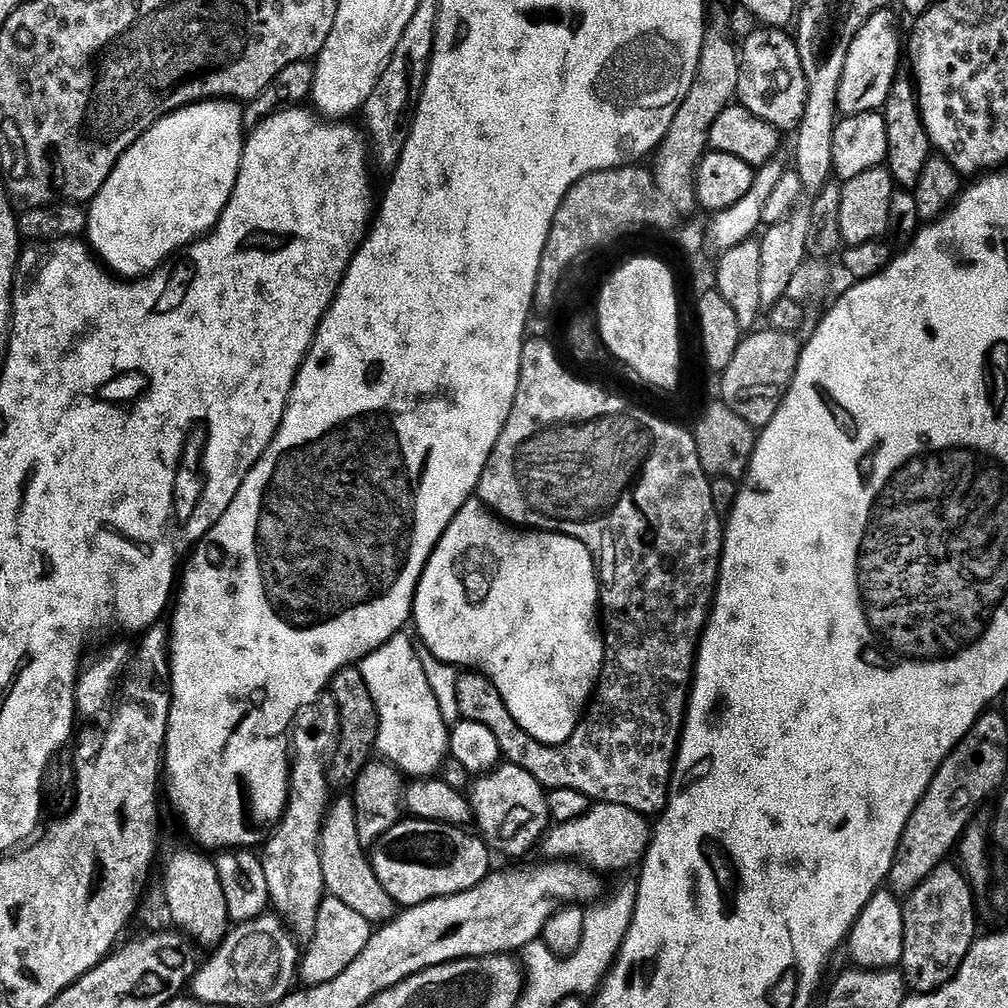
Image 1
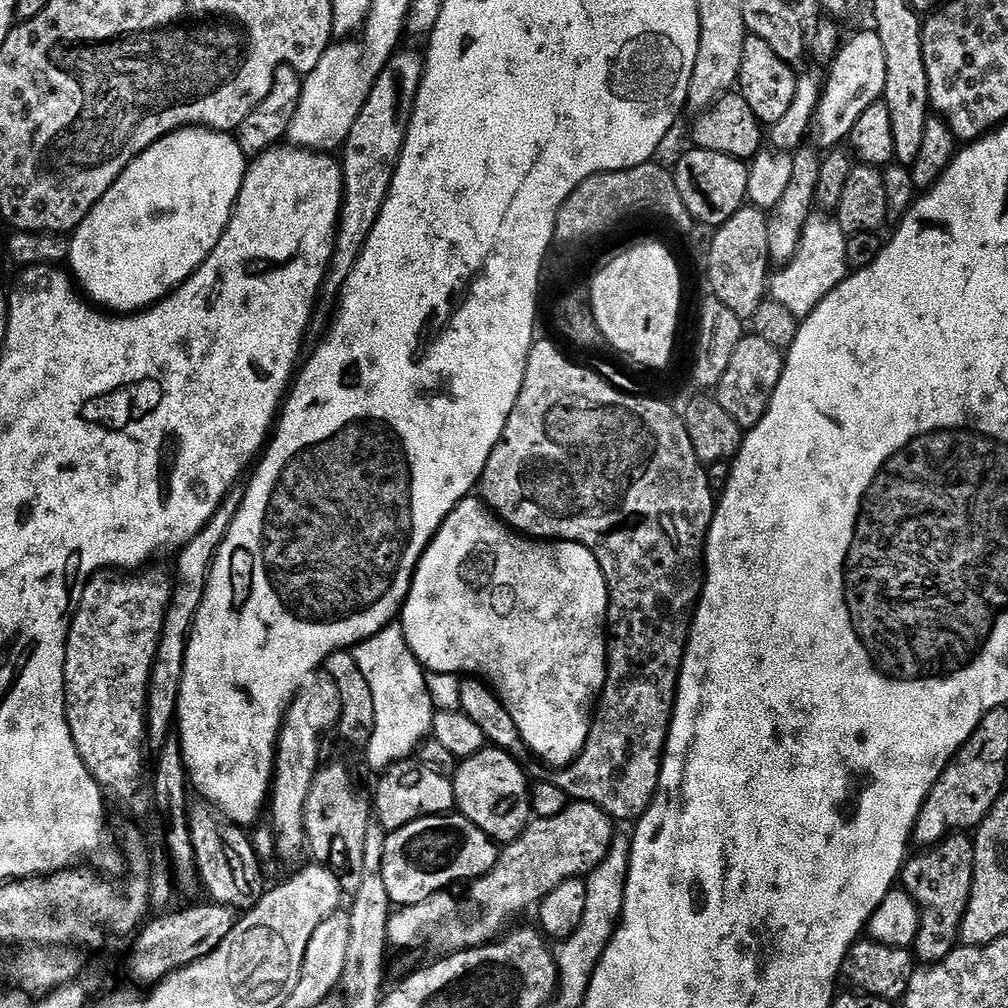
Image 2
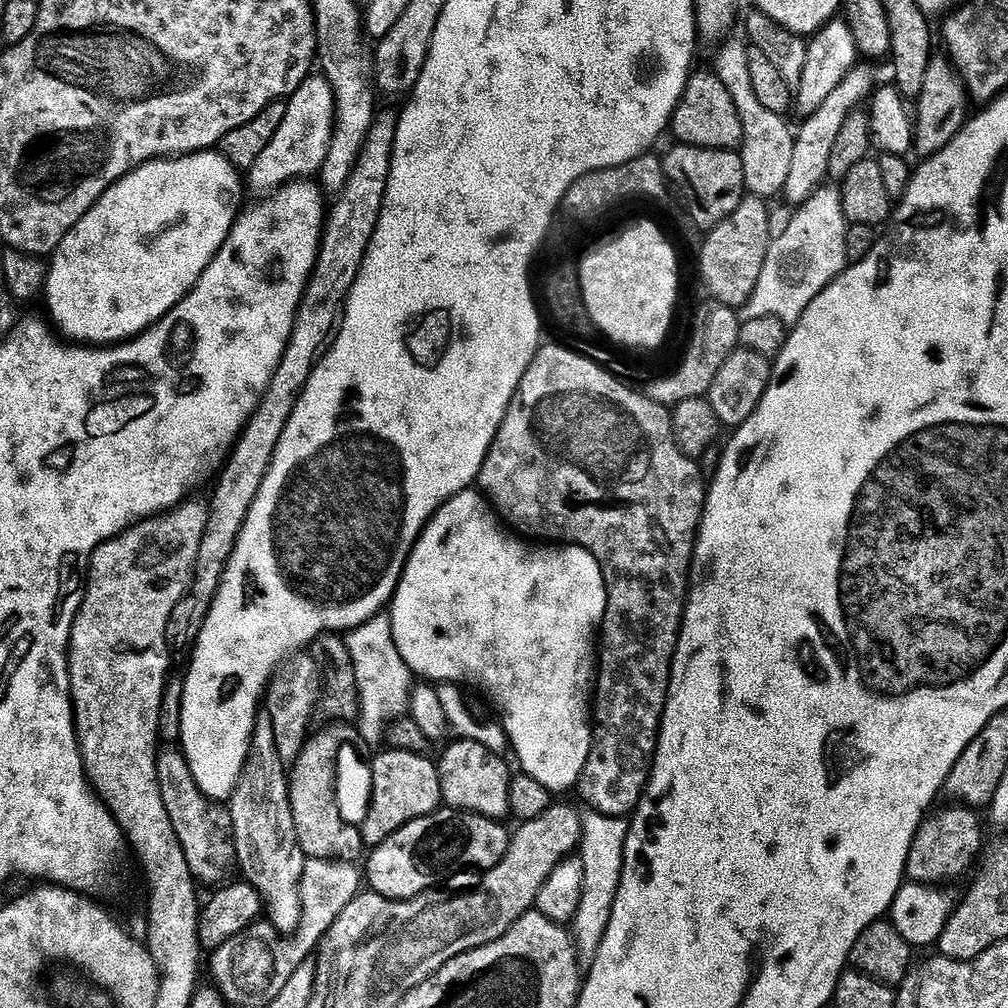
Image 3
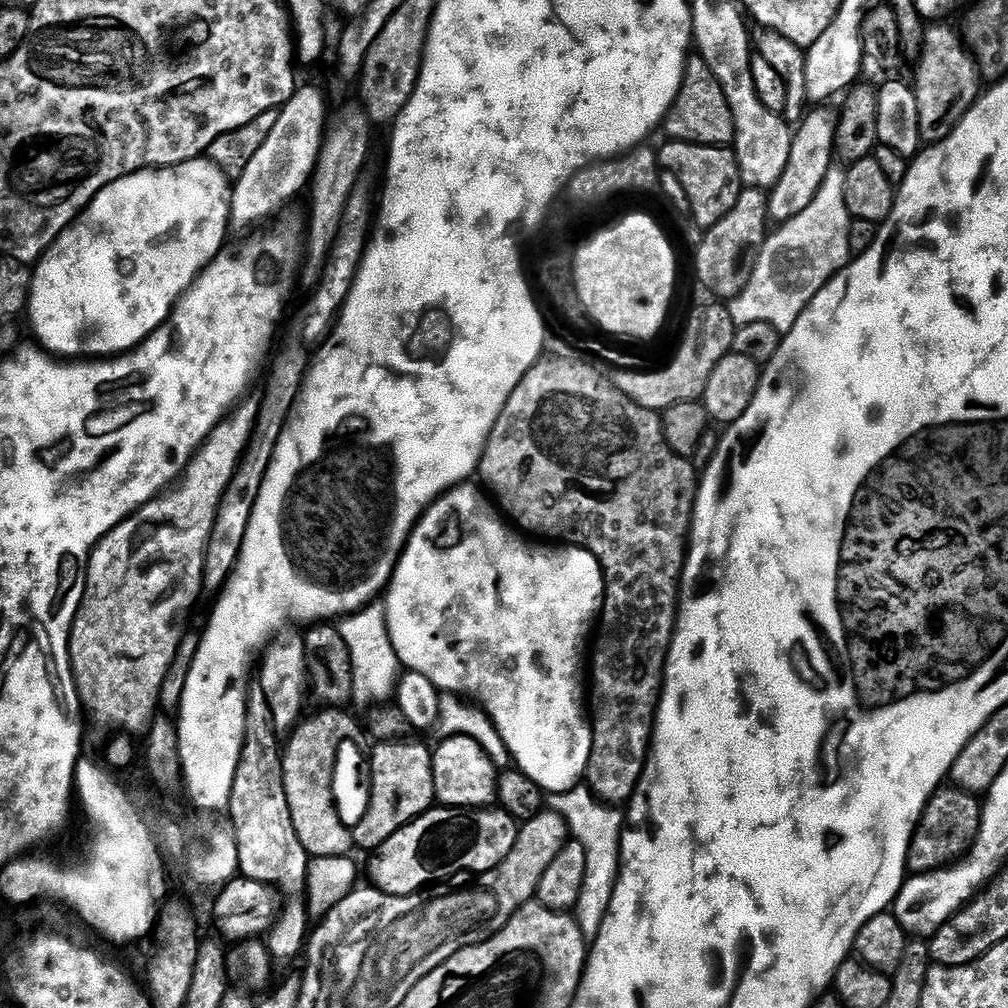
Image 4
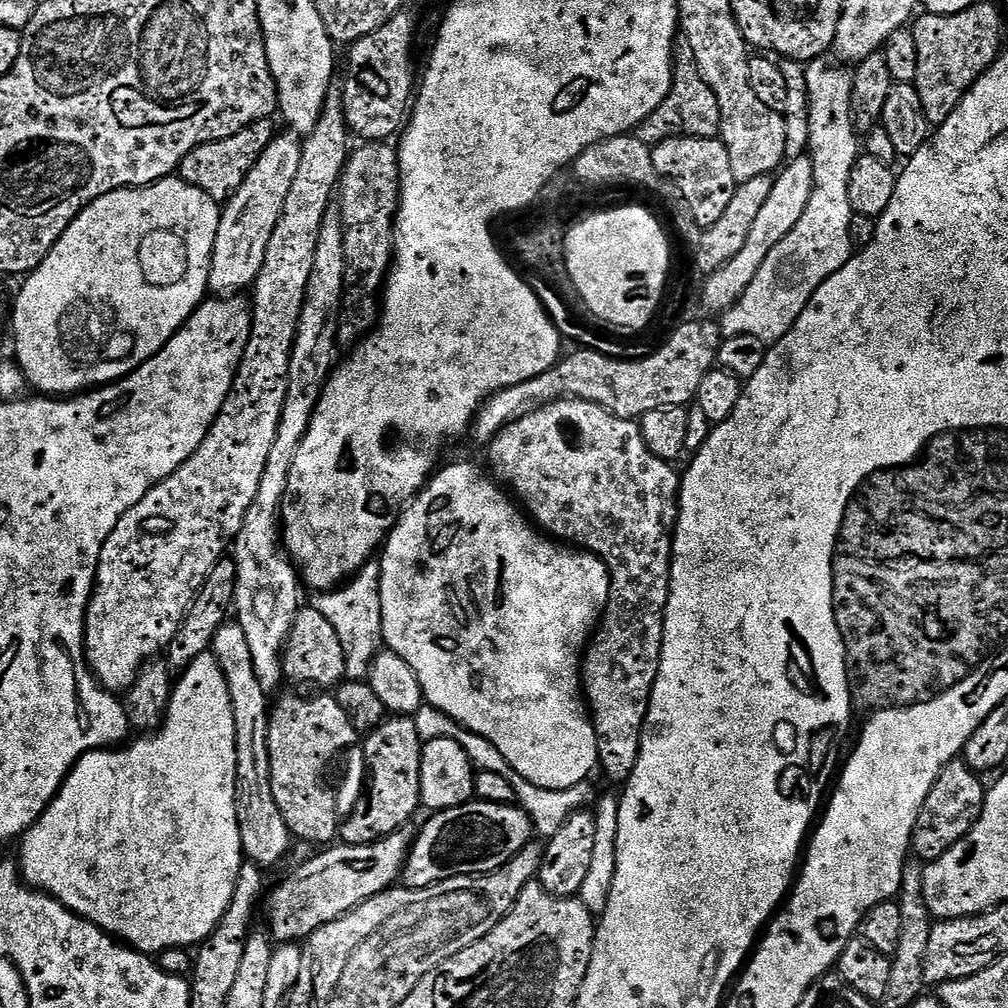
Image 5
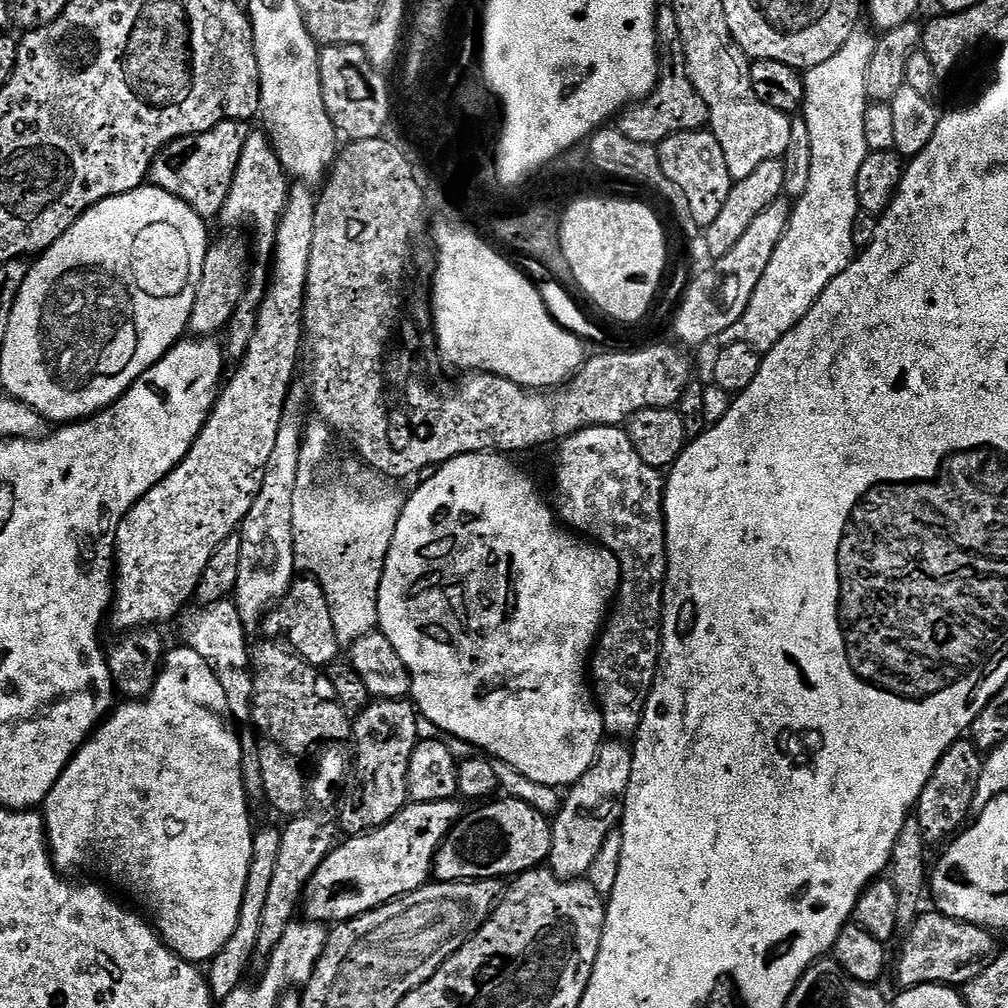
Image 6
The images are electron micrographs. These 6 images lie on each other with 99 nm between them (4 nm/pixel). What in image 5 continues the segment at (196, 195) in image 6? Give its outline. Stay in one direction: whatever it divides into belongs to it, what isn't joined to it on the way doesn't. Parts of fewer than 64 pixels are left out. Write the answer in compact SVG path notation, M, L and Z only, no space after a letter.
M271 119L259 120L234 134L230 138L215 140L209 144L198 146L180 164L179 179L185 180L190 186L202 190L214 201L226 202L246 182L246 174L258 162L258 158L270 146L272 137L277 135L278 128L272 125Z

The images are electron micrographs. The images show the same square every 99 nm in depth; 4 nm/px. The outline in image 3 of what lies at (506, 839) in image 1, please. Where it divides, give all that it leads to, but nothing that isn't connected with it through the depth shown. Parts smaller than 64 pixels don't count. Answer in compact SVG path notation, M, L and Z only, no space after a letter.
M476 738L456 739L447 745L449 748L438 759L441 801L461 812L475 812L477 816L503 821L509 815L510 782L513 777L513 773L508 772L505 757L492 753Z

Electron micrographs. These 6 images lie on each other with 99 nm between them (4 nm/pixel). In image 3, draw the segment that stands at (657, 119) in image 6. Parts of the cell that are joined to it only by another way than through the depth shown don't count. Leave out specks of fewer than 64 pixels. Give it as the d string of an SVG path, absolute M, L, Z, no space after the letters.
M699 70L693 71L688 78L688 85L684 88L684 93L680 99L680 103L676 106L676 113L672 115L672 123L670 125L671 135L676 135L675 138L681 144L689 144L695 148L717 148L718 150L726 150L731 152L733 150L739 149L744 142L744 131L742 130L742 118L738 118L738 106L734 106L734 98L730 98L730 90L726 90L726 86L722 86L722 82L715 74L711 71L699 72Z

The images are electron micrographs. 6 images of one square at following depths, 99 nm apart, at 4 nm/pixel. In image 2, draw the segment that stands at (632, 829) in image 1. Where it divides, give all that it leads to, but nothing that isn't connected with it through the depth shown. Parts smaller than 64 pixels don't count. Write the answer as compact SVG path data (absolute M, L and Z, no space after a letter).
M579 802L569 803L568 807L562 810L562 814L554 814L554 818L533 819L528 829L513 844L503 845L494 867L481 877L484 884L480 884L480 892L476 892L476 900L472 900L472 904L484 904L484 916L472 916L472 920L460 920L460 924L448 924L448 932L440 936L440 948L449 948L451 953L454 953L464 952L468 948L482 948L493 943L519 912L526 911L531 904L532 907L539 905L544 896L550 894L550 890L554 890L554 886L594 871L612 845L614 839L612 827L614 827L612 817L601 808Z

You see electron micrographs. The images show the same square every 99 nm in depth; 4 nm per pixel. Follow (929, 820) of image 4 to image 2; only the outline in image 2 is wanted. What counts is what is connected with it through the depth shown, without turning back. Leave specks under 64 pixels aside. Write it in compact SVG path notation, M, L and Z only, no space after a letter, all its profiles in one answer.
M968 834L947 836L942 842L920 850L916 857L913 855L902 869L902 887L920 911L914 956L921 965L931 966L942 962L960 944L962 918L968 909L974 882L972 842L973 837Z

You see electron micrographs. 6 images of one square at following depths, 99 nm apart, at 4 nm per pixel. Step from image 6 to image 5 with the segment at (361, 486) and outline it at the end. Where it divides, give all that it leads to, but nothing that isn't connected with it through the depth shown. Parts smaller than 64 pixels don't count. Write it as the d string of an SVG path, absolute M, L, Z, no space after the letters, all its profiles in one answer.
M369 562L360 569L351 582L335 590L324 590L313 596L316 597L310 600L311 607L318 609L330 622L330 626L338 630L338 638L342 638L342 650L346 650L347 679L367 681L372 671L372 664L380 655L384 644L379 563Z

